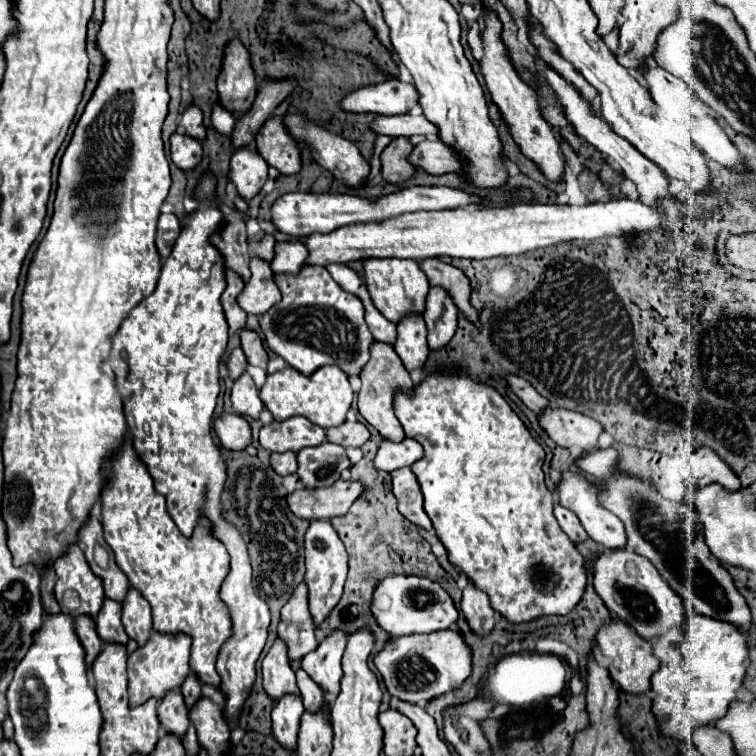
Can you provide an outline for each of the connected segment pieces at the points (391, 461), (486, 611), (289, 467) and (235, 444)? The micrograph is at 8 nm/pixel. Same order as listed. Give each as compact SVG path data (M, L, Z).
M404 438L400 442L382 440L382 444L376 452L376 458L374 458L374 466L378 470L392 472L396 468L414 464L418 458L422 458L422 454L424 454L422 446L412 438Z
M472 582L462 592L462 612L476 634L488 634L496 622L496 612L490 606L488 594L476 588Z
M280 452L280 454L270 454L270 464L276 470L276 474L280 476L288 476L294 474L298 468L296 462L296 454L294 452Z
M224 412L214 422L214 430L226 450L244 450L252 440L250 424L236 412Z

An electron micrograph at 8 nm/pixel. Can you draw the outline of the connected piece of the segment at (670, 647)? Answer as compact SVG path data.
M694 610L688 614L686 622L680 628L672 628L668 634L658 639L658 644L654 646L654 656L660 660L660 668L652 674L652 690L656 692L652 710L656 714L660 730L682 740L690 740L690 732L696 724L714 724L728 712L728 704L736 698L736 692L742 686L746 668L750 664L748 636L740 626L708 618Z

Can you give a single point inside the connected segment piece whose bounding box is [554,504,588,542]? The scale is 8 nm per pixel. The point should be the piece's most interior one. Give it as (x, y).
(568, 521)

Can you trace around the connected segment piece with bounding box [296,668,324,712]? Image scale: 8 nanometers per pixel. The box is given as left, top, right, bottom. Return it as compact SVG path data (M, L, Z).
M298 668L296 670L296 684L298 684L298 690L300 690L300 696L302 696L302 702L304 702L304 708L308 712L314 712L316 708L322 706L324 702L324 696L322 696L322 690L320 686L302 670Z

